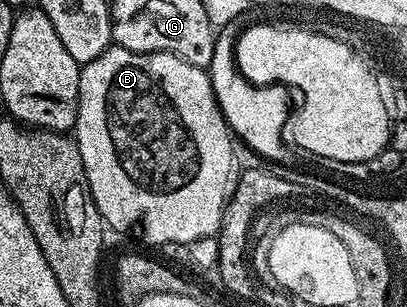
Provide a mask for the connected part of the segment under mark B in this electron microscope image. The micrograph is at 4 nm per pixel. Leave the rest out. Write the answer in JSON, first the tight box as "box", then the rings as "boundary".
{"box":[72,46,239,246],"boundary":[[[111,46],[94,61],[81,65],[80,98],[78,99],[78,117],[72,129],[72,135],[78,141],[80,158],[84,162],[84,170],[88,178],[88,186],[92,198],[96,202],[98,212],[107,225],[110,224],[118,232],[131,232],[150,244],[181,244],[187,246],[196,242],[196,238],[208,238],[218,235],[218,227],[222,224],[222,215],[234,186],[238,182],[239,169],[234,169],[234,140],[232,129],[222,115],[218,104],[218,95],[214,93],[214,80],[205,68],[192,66],[192,62],[184,62],[171,52],[133,52],[117,46]]]}

